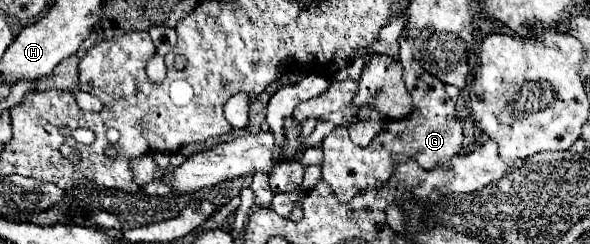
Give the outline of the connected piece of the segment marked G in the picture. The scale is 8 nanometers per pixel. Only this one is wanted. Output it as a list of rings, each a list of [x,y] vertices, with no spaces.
[[[406,28],[400,36],[400,62],[404,66],[404,82],[412,96],[416,110],[404,120],[390,120],[382,132],[364,148],[352,144],[347,128],[340,126],[322,140],[324,160],[322,160],[322,180],[330,184],[330,188],[338,194],[342,202],[350,202],[352,196],[362,188],[378,188],[382,186],[394,166],[414,158],[422,168],[432,170],[438,164],[446,164],[458,150],[462,148],[462,126],[456,116],[456,108],[452,98],[446,94],[444,84],[426,74],[422,64],[414,58],[414,40],[418,38],[418,30]]]

